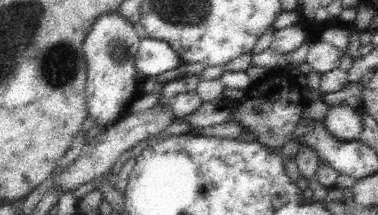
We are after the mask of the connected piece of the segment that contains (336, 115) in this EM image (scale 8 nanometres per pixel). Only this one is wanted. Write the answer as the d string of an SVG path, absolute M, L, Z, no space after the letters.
M349 105L329 107L323 123L325 123L327 131L340 141L359 141L362 124L361 114Z

